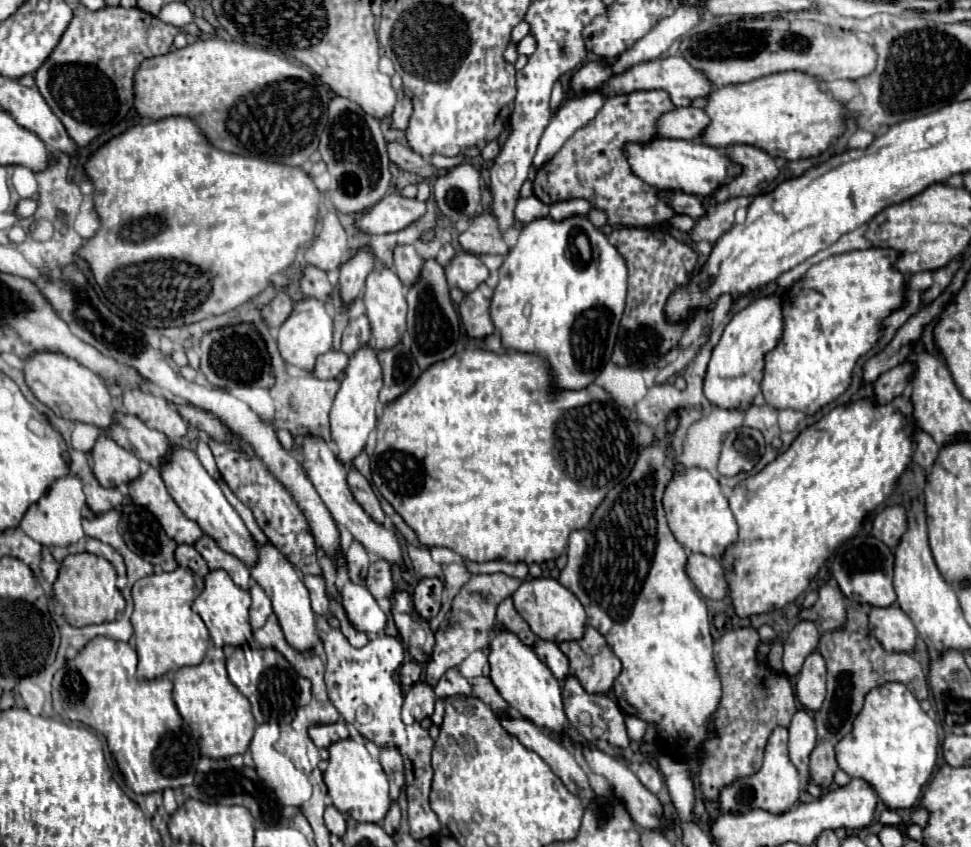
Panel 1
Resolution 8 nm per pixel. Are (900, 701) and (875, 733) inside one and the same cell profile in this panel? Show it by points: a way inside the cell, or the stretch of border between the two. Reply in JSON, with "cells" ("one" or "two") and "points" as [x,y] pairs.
{"cells":"one","points":[[880,720]]}

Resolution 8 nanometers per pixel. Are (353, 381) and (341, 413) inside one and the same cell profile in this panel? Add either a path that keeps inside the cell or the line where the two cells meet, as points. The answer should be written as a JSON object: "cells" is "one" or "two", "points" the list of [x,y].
{"cells":"one","points":[[345,397]]}

